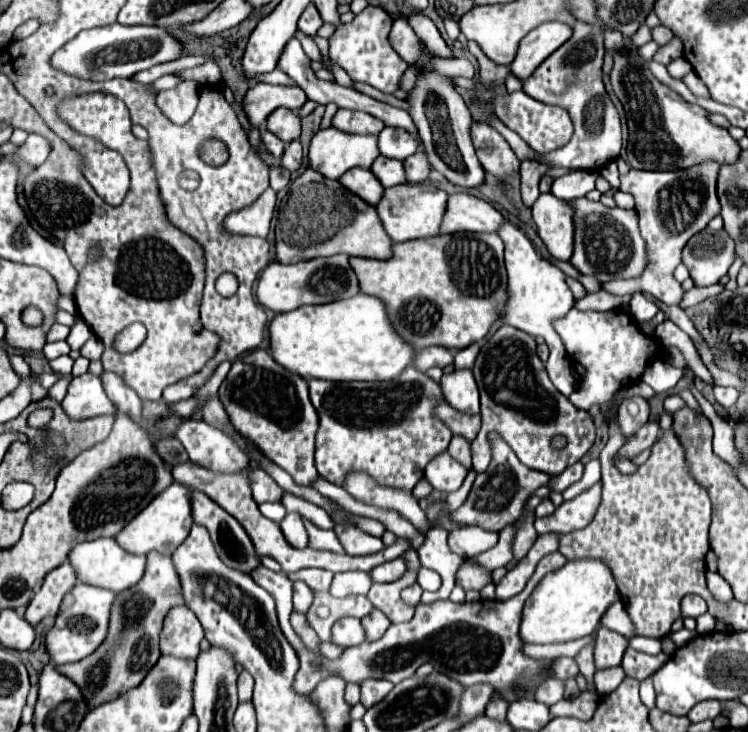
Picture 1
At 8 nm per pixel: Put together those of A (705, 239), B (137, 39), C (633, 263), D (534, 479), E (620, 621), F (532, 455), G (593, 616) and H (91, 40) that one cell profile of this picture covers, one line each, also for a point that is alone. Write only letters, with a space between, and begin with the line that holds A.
A
B H
C
D
E
F
G

